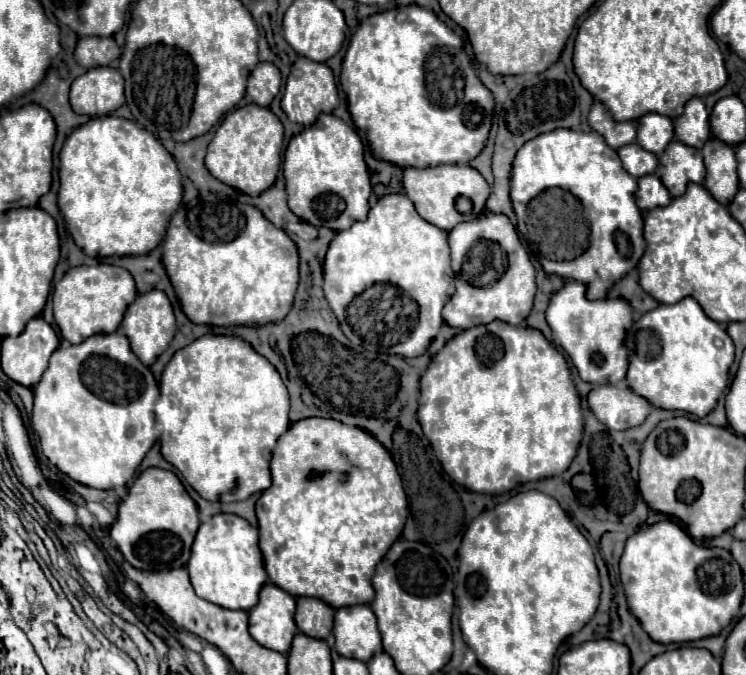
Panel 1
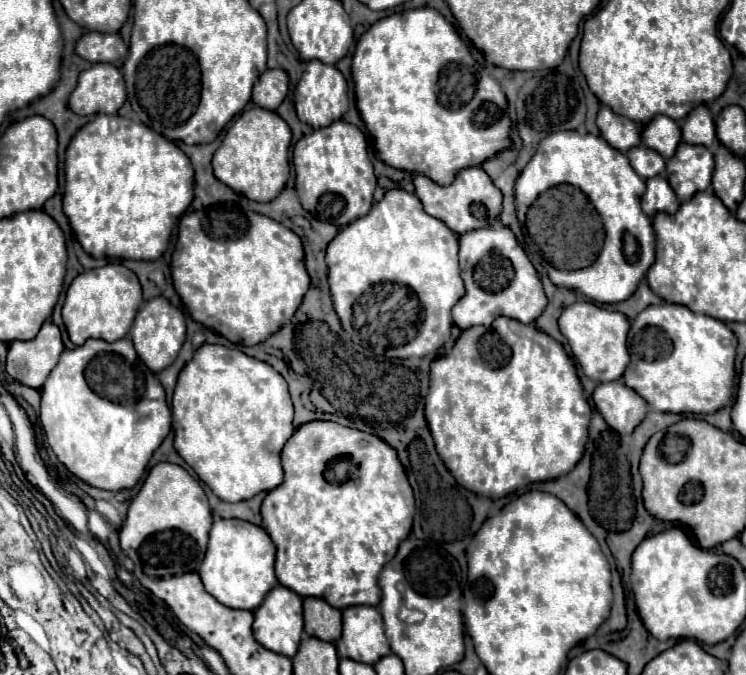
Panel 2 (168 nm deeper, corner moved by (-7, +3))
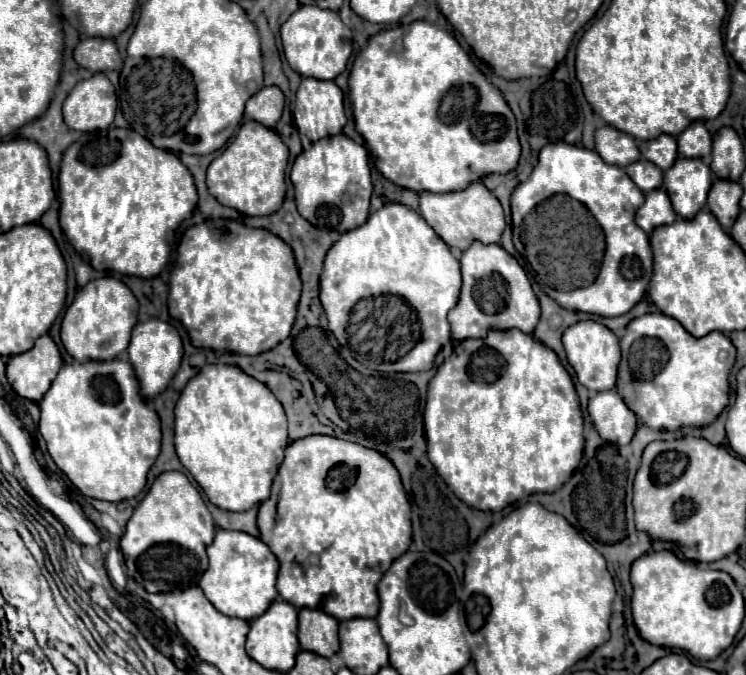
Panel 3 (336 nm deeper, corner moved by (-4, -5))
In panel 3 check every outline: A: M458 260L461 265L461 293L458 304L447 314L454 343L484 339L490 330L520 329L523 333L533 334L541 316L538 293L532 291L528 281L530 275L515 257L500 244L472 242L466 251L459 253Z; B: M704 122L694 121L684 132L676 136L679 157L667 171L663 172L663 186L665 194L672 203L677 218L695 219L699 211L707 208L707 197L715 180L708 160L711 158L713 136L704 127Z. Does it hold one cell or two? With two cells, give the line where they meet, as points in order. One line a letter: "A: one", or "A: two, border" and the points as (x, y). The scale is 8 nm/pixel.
A: one
B: two, border (679, 156), (683, 155), (687, 158), (699, 157), (707, 161)

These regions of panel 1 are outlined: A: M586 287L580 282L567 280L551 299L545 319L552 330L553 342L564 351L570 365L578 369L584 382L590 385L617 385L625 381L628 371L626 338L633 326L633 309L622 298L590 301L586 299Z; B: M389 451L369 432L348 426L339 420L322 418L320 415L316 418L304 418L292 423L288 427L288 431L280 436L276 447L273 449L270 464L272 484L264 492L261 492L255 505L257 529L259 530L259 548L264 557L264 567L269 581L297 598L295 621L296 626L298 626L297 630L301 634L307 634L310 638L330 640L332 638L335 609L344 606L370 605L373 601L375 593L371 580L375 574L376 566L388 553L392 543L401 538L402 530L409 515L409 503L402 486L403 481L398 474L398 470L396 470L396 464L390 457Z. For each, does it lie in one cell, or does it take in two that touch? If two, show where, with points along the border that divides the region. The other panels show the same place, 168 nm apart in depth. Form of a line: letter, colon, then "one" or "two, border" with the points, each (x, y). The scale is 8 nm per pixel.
A: one
B: two, border (297, 599), (300, 596), (318, 597), (335, 608)

